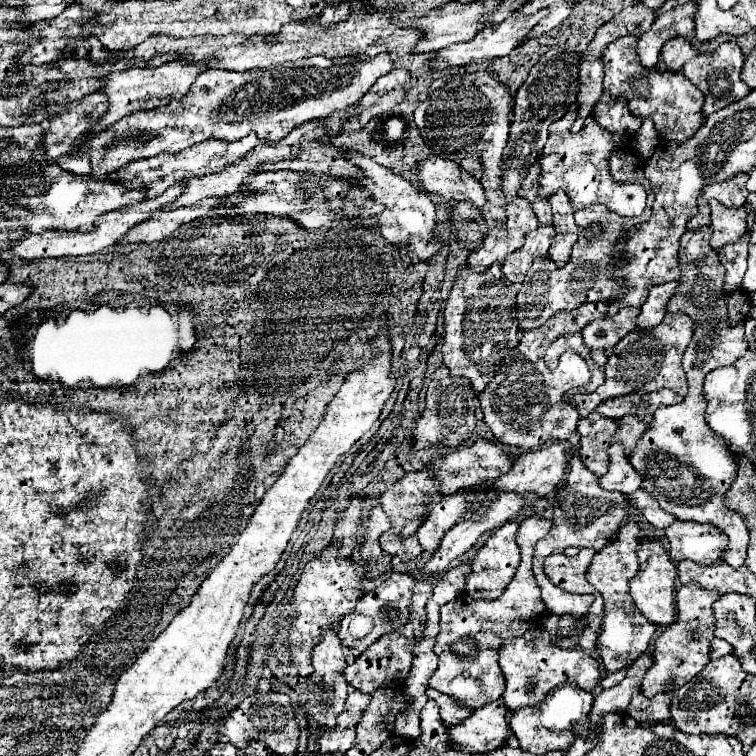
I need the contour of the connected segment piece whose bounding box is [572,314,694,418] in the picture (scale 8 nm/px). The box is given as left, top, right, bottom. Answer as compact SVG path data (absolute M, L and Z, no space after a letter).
M668 314L658 326L654 326L646 332L634 330L634 332L626 334L624 340L618 342L610 350L610 356L608 356L608 362L604 368L604 374L606 374L604 384L596 392L572 400L572 404L580 410L580 416L586 418L604 400L632 394L632 392L654 392L660 388L670 388L678 396L686 396L686 392L688 392L686 374L682 372L680 360L682 360L686 346L690 344L692 332L694 332L694 324L688 316Z

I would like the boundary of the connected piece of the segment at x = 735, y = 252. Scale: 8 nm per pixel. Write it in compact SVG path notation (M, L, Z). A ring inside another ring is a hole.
M744 234L736 244L728 244L718 250L720 262L726 268L726 288L740 290L742 278L746 274L746 258L748 258L748 234Z

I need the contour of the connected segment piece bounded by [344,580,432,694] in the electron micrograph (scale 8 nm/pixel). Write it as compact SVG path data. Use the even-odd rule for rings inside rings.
M416 580L414 594L412 594L410 620L402 628L398 628L386 636L380 636L380 640L376 640L366 652L362 652L350 666L344 668L344 676L350 686L354 686L356 690L366 692L366 694L374 694L376 688L402 688L404 686L408 672L412 668L412 648L423 636L424 620L426 620L424 606L430 596L432 596L432 582Z

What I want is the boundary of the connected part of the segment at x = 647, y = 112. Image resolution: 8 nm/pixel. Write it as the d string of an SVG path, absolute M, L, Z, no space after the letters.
M624 36L616 42L612 42L604 52L604 92L616 98L618 94L628 100L628 108L634 116L640 118L652 118L656 124L656 130L664 140L684 142L688 140L702 124L702 104L704 94L682 74L674 72L658 72L648 70L638 62L636 54L636 42L634 36Z

